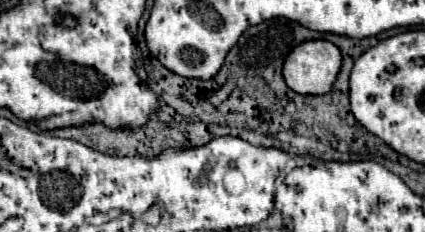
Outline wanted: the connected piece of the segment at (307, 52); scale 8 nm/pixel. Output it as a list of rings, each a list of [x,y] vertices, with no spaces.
[[[308,40],[288,54],[282,76],[288,88],[298,94],[326,94],[336,80],[340,64],[340,50],[332,42]]]

